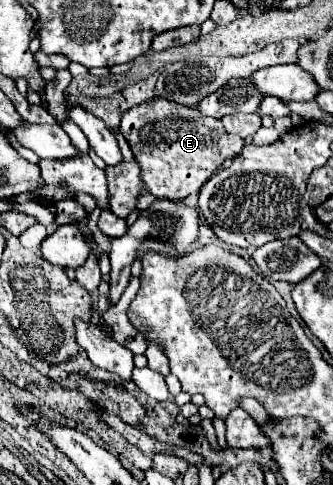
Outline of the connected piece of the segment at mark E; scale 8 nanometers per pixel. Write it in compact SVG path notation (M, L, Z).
M149 99L145 103L129 109L127 113L123 113L119 129L121 129L123 137L127 139L131 151L141 167L141 177L143 177L149 193L159 199L169 199L169 201L183 201L187 195L197 193L201 189L201 185L221 167L221 163L225 159L237 157L243 149L243 139L225 133L219 119L205 117L195 107L177 105L167 99Z

